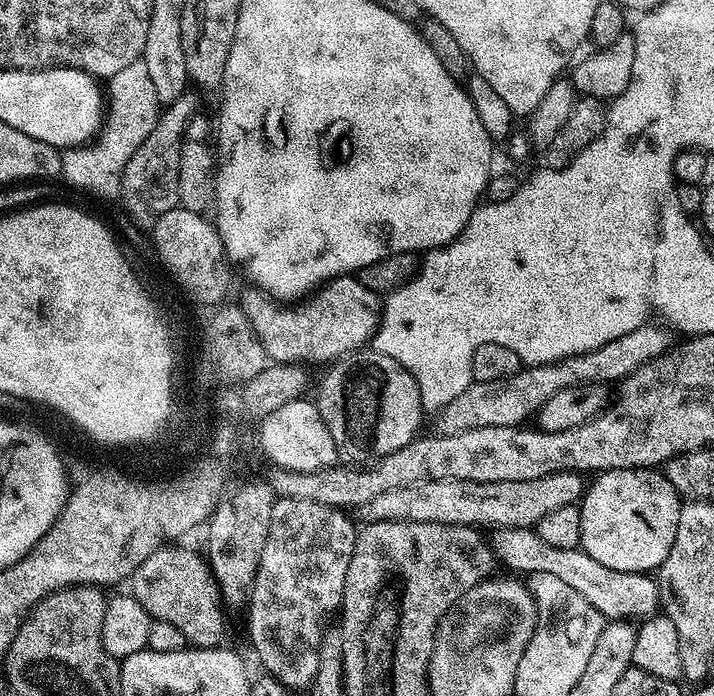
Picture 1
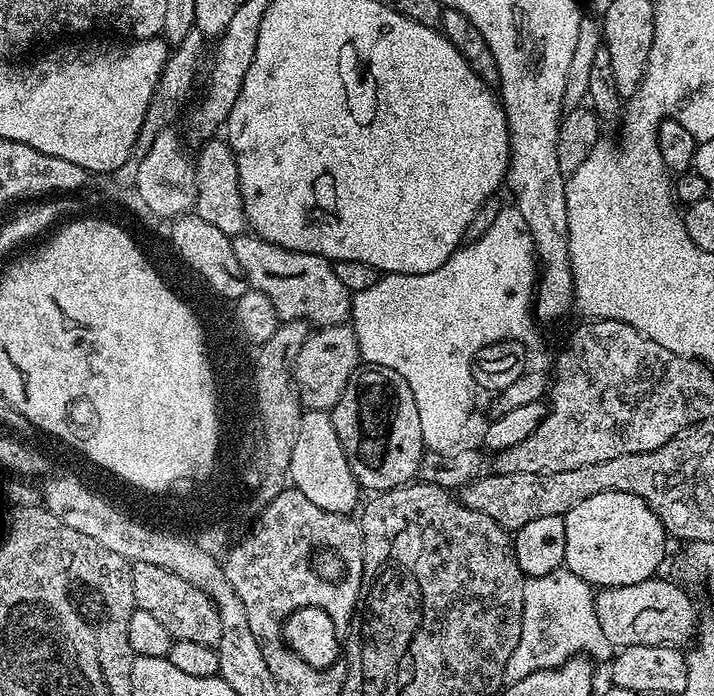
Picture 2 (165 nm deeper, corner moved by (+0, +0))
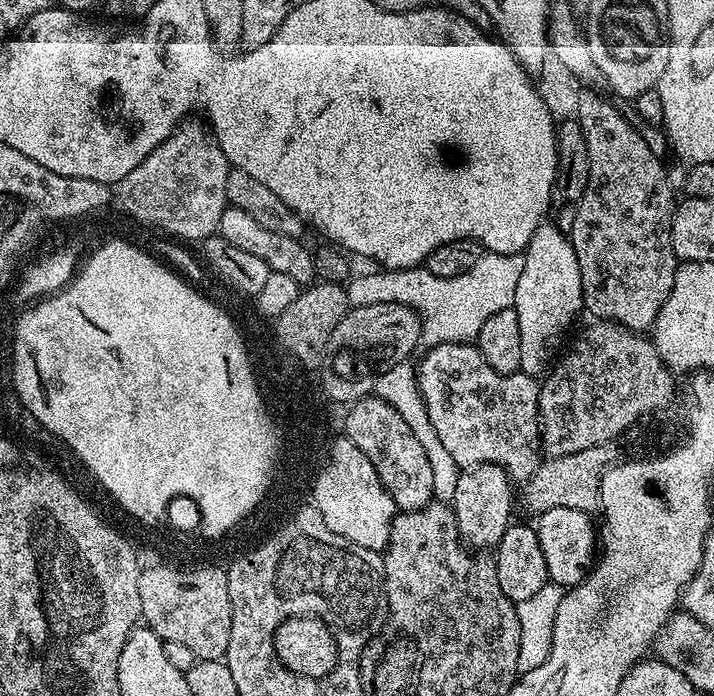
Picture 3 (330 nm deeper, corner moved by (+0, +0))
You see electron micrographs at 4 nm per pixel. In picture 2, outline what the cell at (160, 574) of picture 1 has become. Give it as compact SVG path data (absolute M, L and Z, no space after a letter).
M150 562L132 564L132 581L136 607L147 610L151 616L162 622L173 640L202 642L202 646L214 646L222 638L222 622L218 618L216 603L198 586L190 586L186 578L178 578L162 566L150 566Z

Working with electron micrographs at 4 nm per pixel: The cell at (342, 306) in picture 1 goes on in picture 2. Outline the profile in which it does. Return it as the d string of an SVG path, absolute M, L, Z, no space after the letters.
M255 234L236 235L231 237L231 242L234 258L238 258L249 288L256 288L266 294L270 302L274 302L274 310L280 315L281 321L302 320L316 328L328 328L349 319L353 293L342 286L332 264L323 256L286 250Z

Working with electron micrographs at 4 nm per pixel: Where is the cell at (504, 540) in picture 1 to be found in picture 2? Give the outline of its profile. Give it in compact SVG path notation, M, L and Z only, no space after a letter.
M653 578L634 586L601 588L595 593L598 626L617 649L626 646L684 646L695 637L696 604L676 584Z

